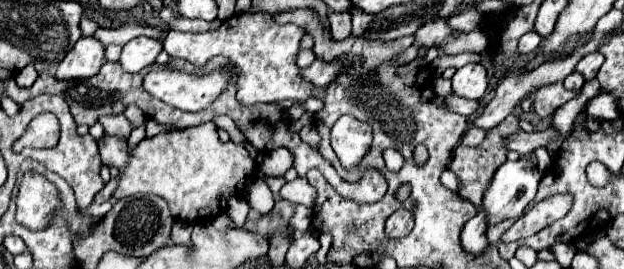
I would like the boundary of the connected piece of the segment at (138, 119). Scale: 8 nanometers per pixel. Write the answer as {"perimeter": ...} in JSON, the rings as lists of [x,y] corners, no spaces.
{"perimeter":[[[127,105],[127,109],[123,111],[123,115],[133,123],[133,127],[145,125],[145,113],[139,107],[135,107],[135,105]]]}

